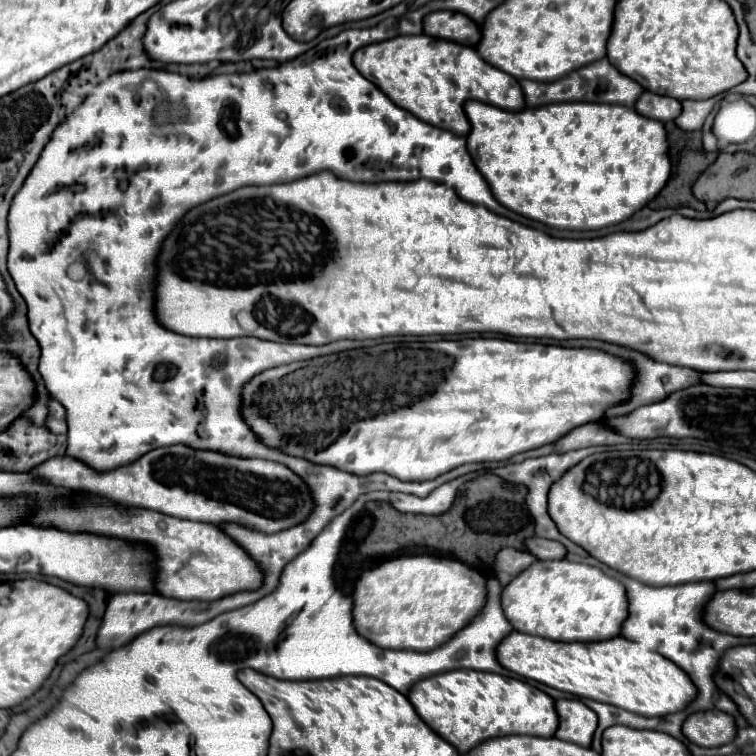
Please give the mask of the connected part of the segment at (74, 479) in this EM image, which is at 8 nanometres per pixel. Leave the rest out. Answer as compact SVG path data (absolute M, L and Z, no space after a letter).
M187 445L157 447L133 463L111 471L97 471L83 465L83 461L77 461L75 457L63 455L47 459L29 473L47 485L95 493L119 505L153 509L171 517L211 525L237 523L261 533L279 533L291 529L293 525L301 525L315 509L309 485L289 467L275 461L241 459Z

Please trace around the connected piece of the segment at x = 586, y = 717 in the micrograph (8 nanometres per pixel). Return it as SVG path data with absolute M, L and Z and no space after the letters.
M557 699L555 707L559 713L559 729L555 737L591 747L599 721L597 715L579 699Z

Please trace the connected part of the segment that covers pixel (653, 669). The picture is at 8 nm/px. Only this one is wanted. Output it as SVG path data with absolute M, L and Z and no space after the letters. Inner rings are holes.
M513 631L499 643L497 659L505 669L525 679L545 683L577 697L609 703L643 717L665 717L683 711L699 693L691 677L671 659L621 635L597 643L557 643Z

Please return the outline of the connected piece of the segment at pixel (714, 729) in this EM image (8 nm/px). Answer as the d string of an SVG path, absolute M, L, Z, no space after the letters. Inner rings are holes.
M719 709L693 713L683 723L685 737L701 747L721 747L737 737L737 723L729 713Z

